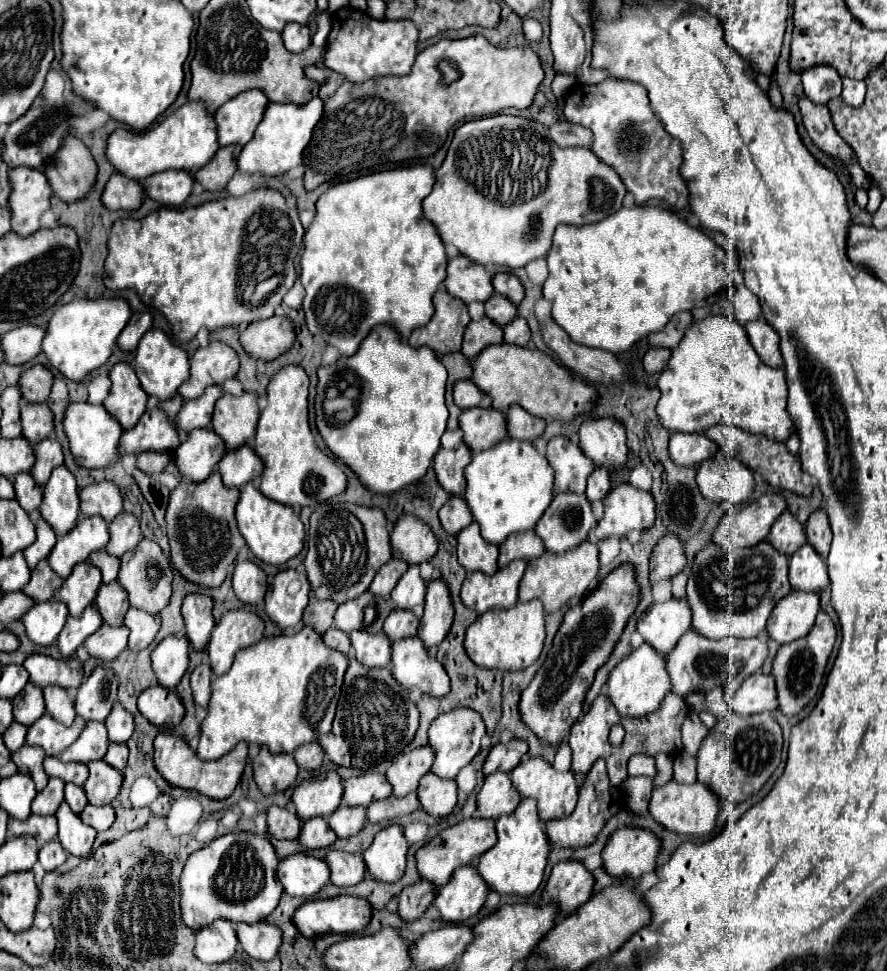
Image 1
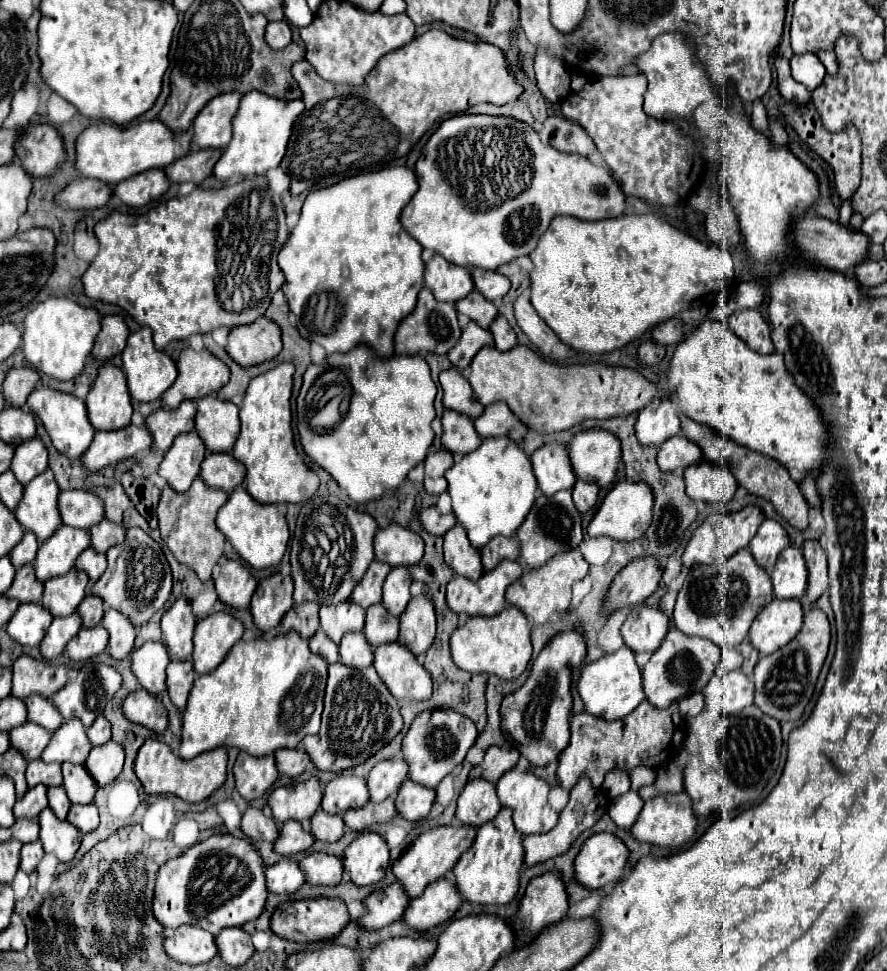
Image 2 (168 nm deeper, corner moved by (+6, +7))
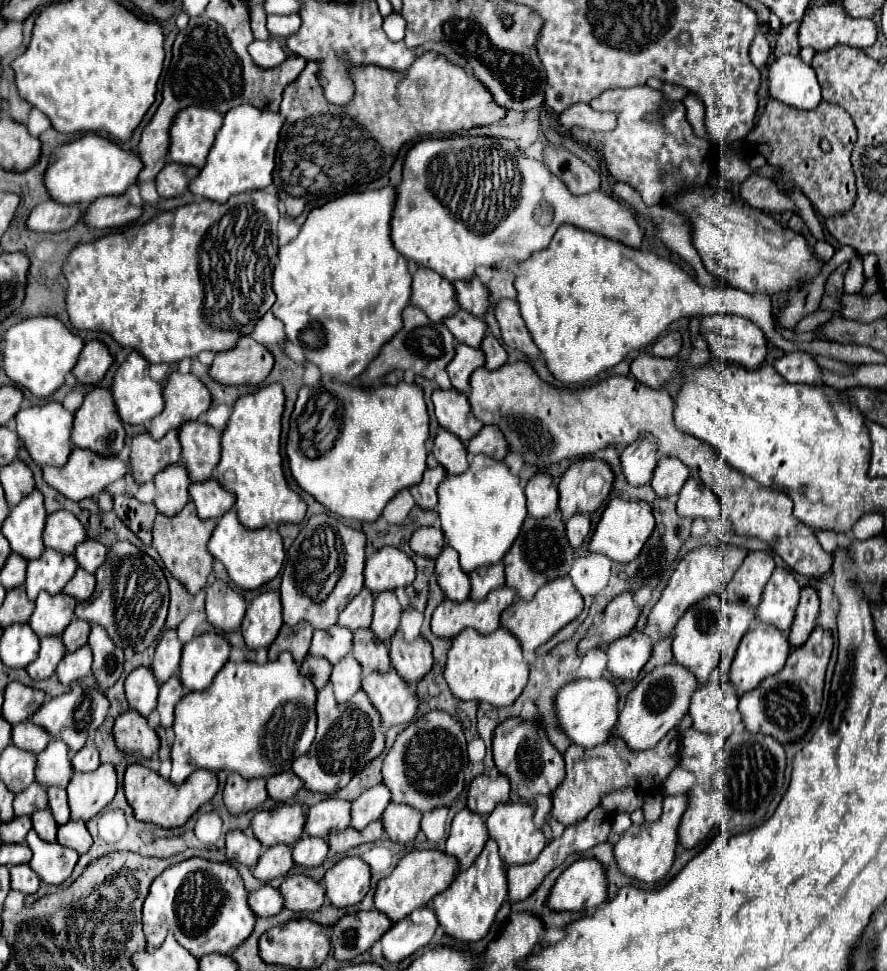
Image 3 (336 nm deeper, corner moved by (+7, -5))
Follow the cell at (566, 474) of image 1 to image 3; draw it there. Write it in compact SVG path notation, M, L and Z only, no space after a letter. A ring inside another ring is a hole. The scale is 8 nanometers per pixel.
M536 473L526 485L526 505L528 515L548 517L558 509L558 489L556 479L548 473Z

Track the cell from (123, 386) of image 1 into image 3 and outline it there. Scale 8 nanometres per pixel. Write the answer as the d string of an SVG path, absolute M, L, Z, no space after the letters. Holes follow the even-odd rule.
M104 387L92 389L84 397L82 407L74 415L74 429L72 429L74 447L90 449L90 451L96 451L100 455L118 455L122 451L122 447L124 447L124 439L126 439L124 423L116 413L114 397L112 397L110 389L104 389Z

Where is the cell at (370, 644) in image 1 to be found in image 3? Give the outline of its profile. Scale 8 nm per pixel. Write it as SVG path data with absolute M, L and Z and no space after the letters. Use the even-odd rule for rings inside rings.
M346 655L340 663L334 665L330 675L330 683L334 685L336 699L348 701L348 697L352 697L352 693L360 689L360 679L362 679L360 663L352 655Z

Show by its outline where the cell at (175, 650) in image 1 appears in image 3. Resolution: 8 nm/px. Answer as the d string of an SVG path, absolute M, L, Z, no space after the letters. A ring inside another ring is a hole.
M138 667L126 677L126 699L130 703L130 709L136 707L136 711L144 717L156 709L158 681L150 667Z

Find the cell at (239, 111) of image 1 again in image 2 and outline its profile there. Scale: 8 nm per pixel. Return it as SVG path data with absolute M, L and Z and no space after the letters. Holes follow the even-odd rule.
M221 93L213 97L193 119L193 149L223 149L231 141L231 119L239 107L241 93Z

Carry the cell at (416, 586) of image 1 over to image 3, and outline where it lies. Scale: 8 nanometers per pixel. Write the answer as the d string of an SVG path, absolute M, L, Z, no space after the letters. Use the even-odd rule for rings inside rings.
M394 591L378 593L378 597L374 601L374 619L372 619L370 629L374 631L374 635L380 641L386 643L396 633L398 623L400 623L400 615L402 615L402 605L400 605Z

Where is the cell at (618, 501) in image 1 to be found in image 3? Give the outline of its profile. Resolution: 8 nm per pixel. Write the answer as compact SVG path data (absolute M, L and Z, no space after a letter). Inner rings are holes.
M614 497L606 505L606 509L604 509L604 513L596 525L596 531L590 539L588 549L592 553L604 553L612 561L628 563L628 561L638 557L638 553L644 547L646 539L650 537L652 529L654 529L654 515L652 515L650 503L646 503L646 501L624 501L622 497Z

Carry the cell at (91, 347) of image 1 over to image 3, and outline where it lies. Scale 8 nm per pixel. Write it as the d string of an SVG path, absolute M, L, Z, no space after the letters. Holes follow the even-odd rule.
M30 317L12 325L4 337L4 371L16 385L30 389L36 397L50 397L74 369L82 347L84 339L72 335L60 319Z

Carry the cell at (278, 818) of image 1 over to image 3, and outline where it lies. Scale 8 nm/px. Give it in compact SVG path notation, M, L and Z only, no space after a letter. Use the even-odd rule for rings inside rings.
M234 829L226 835L226 855L228 855L228 861L232 863L244 863L252 867L260 859L262 849L264 847L252 833Z

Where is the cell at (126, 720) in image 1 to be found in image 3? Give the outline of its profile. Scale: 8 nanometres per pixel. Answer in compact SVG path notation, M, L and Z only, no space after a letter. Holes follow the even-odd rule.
M88 741L84 745L84 749L80 749L74 757L72 757L72 767L74 771L94 771L100 765L100 751L94 745L94 741Z

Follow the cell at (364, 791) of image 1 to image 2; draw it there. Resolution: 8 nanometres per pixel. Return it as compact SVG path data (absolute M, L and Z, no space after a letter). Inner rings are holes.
M339 775L327 783L321 799L321 809L325 813L337 815L349 809L359 809L369 803L369 791L363 777Z

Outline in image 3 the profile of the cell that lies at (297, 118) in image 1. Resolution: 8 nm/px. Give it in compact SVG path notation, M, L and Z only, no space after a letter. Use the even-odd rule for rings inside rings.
M248 103L230 109L224 115L224 125L216 135L206 165L202 167L200 175L190 183L190 191L194 195L202 195L206 199L224 203L230 199L230 195L268 187L272 183L276 147L280 141L282 125L284 117L280 113L262 111Z

